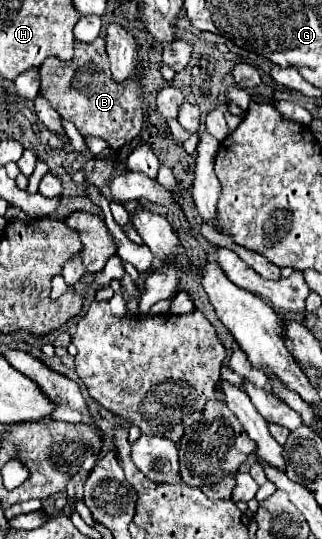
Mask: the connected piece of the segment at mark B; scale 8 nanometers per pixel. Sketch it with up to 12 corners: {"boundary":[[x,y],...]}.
{"boundary":[[103,38],[39,66],[39,94],[113,150],[143,128],[137,80],[113,82]]}

